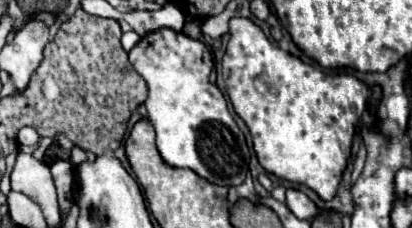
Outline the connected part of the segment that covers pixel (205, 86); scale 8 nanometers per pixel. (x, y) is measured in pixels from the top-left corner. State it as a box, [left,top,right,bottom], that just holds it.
[129,30,249,186]

